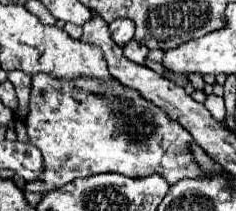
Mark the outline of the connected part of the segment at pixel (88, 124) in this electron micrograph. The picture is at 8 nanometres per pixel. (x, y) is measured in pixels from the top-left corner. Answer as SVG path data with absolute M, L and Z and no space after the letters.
M47 73L33 75L29 115L25 119L31 145L43 153L45 173L37 179L26 183L23 191L45 193L47 189L57 189L77 177L87 177L93 173L123 173L127 177L147 177L159 173L169 183L177 183L185 177L205 177L205 173L193 163L191 141L193 137L177 121L171 121L163 109L151 105L145 97L139 97L135 89L123 85L119 79L111 77L107 81L95 81L89 77L77 79L57 79Z

